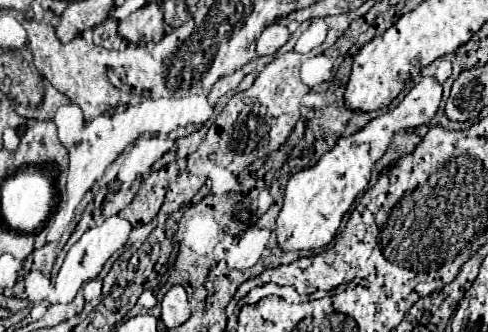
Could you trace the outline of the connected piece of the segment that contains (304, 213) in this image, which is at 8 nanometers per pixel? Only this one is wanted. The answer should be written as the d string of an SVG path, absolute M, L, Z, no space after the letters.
M421 78L397 108L373 118L359 132L351 136L341 136L335 148L325 152L315 166L293 174L285 186L285 202L279 212L275 230L281 250L317 250L327 246L335 238L349 206L367 188L371 170L375 168L377 160L387 152L391 138L401 130L427 124L437 114L441 96L443 88L435 78Z

